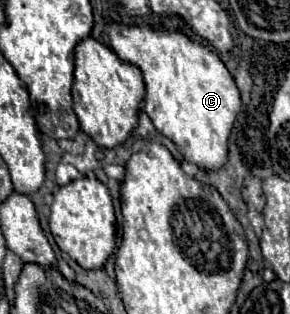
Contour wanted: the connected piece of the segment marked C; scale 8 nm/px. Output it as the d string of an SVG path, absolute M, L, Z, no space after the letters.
M112 21L106 25L106 35L110 39L110 47L116 51L116 55L122 61L128 61L140 67L144 75L144 85L146 85L144 111L152 119L154 127L178 145L186 161L196 163L198 167L204 167L210 171L220 169L226 163L228 135L240 111L240 93L230 71L224 67L216 51L210 51L208 47L192 41L182 31L170 31L154 25L124 25L120 21Z

